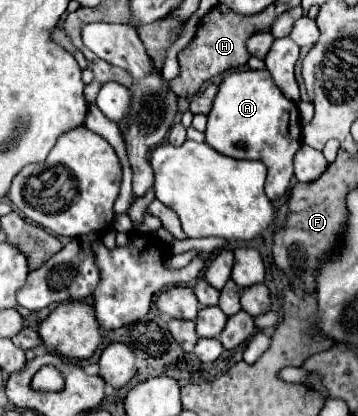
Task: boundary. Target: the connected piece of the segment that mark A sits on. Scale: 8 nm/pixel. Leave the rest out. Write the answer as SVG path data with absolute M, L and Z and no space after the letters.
M267 70L229 72L207 114L205 142L219 154L239 160L259 160L267 166L265 194L277 200L287 194L293 178L293 156L301 146L301 122L297 104L287 100Z

